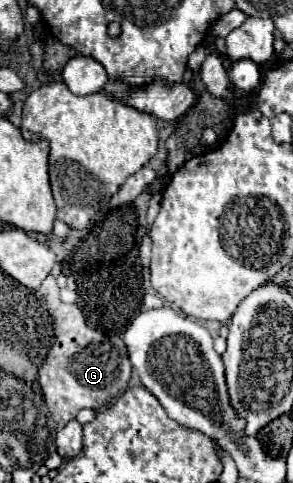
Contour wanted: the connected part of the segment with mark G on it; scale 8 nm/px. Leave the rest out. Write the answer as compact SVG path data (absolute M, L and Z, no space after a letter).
M49 274L41 288L39 296L47 306L47 314L53 320L53 346L49 348L43 364L39 366L39 384L43 390L45 404L57 422L57 428L63 428L71 422L81 408L101 408L111 402L115 396L127 390L131 376L131 362L127 358L127 348L121 338L107 336L99 330L93 330L85 324L83 312L77 304L63 304L59 298L59 286Z

